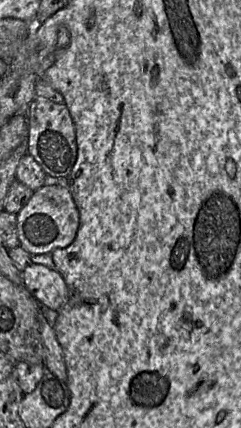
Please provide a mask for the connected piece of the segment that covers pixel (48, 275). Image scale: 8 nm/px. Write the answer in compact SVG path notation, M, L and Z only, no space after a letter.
M31 263L22 272L24 286L41 307L59 310L69 298L69 289L56 269Z

